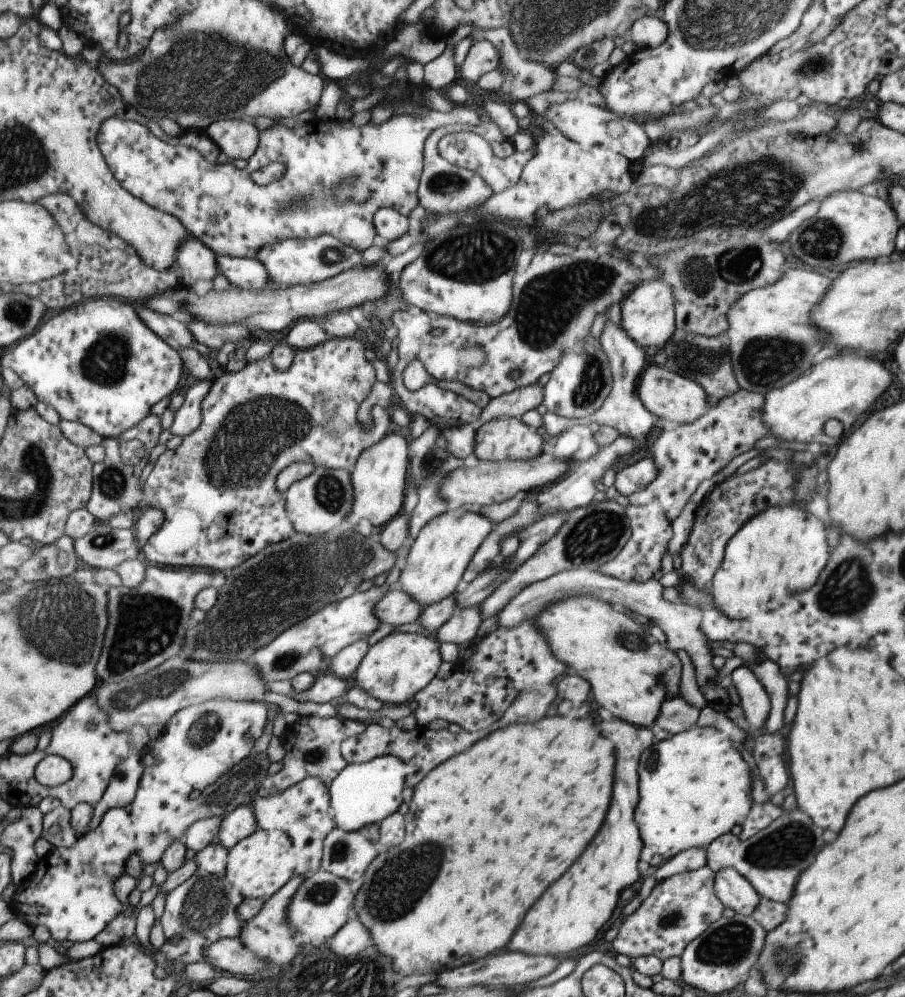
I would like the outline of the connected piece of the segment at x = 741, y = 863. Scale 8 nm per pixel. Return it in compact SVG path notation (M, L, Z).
M800 809L782 812L770 826L746 840L739 841L732 856L734 868L750 882L760 897L787 903L798 884L796 876L814 862L814 856L824 846L822 828L818 828L808 814Z

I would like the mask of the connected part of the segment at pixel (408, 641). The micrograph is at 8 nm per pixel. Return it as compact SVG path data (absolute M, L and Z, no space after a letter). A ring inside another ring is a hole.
M415 632L390 633L373 646L369 646L366 656L352 678L355 686L360 686L370 696L382 703L408 704L417 692L436 676L442 657L440 642L424 634Z

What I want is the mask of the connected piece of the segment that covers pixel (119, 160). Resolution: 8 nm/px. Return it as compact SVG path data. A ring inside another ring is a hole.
M456 105L452 110L450 110L450 112L446 113L430 109L430 112L424 112L424 114L418 114L418 116L412 116L412 114L410 114L410 116L393 116L383 124L378 124L378 126L376 126L376 124L363 123L360 128L358 128L358 126L354 126L351 119L346 121L334 120L326 122L315 119L310 125L304 125L300 129L293 130L283 126L282 124L276 124L276 126L272 126L272 128L260 131L260 142L258 148L249 158L249 163L246 168L243 169L237 168L233 164L228 163L212 164L212 162L208 162L208 160L206 160L206 158L204 158L204 156L202 156L195 148L180 144L168 144L168 142L164 142L164 140L156 138L156 136L154 136L146 126L142 126L142 124L138 124L138 122L132 122L131 120L121 118L108 118L108 120L100 126L100 130L98 130L98 148L100 148L100 152L102 152L104 160L106 160L106 164L110 166L110 172L118 178L118 182L122 182L122 186L126 186L126 190L130 190L130 194L134 194L136 198L142 198L146 204L149 204L158 210L162 210L162 212L179 218L183 226L191 233L191 236L198 239L202 244L204 244L204 246L210 248L210 250L213 250L217 256L255 258L256 254L258 254L258 250L262 250L262 247L268 246L268 244L282 242L282 240L286 239L316 238L322 234L335 236L340 240L340 242L344 242L344 244L352 246L356 250L363 252L372 246L374 236L377 234L373 225L373 216L379 208L392 207L397 211L401 211L402 214L408 217L410 212L418 206L419 200L417 190L419 188L419 182L423 171L423 148L426 139L430 134L440 127L452 128L455 125L461 125L467 129L471 126L480 124L483 118L483 116L478 115L478 112L476 112L474 108ZM270 163L282 163L286 166L286 170L283 172L282 178L279 178L276 182L271 182L266 185L256 184L256 182L252 180L252 173L255 170L264 168ZM346 178L358 178L358 180L366 182L368 189L365 191L365 198L362 201L336 200L336 198L334 198L334 190L336 190L336 188L342 184L342 180L346 180Z

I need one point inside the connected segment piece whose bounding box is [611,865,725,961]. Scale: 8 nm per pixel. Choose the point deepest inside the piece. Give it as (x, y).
(679, 909)

